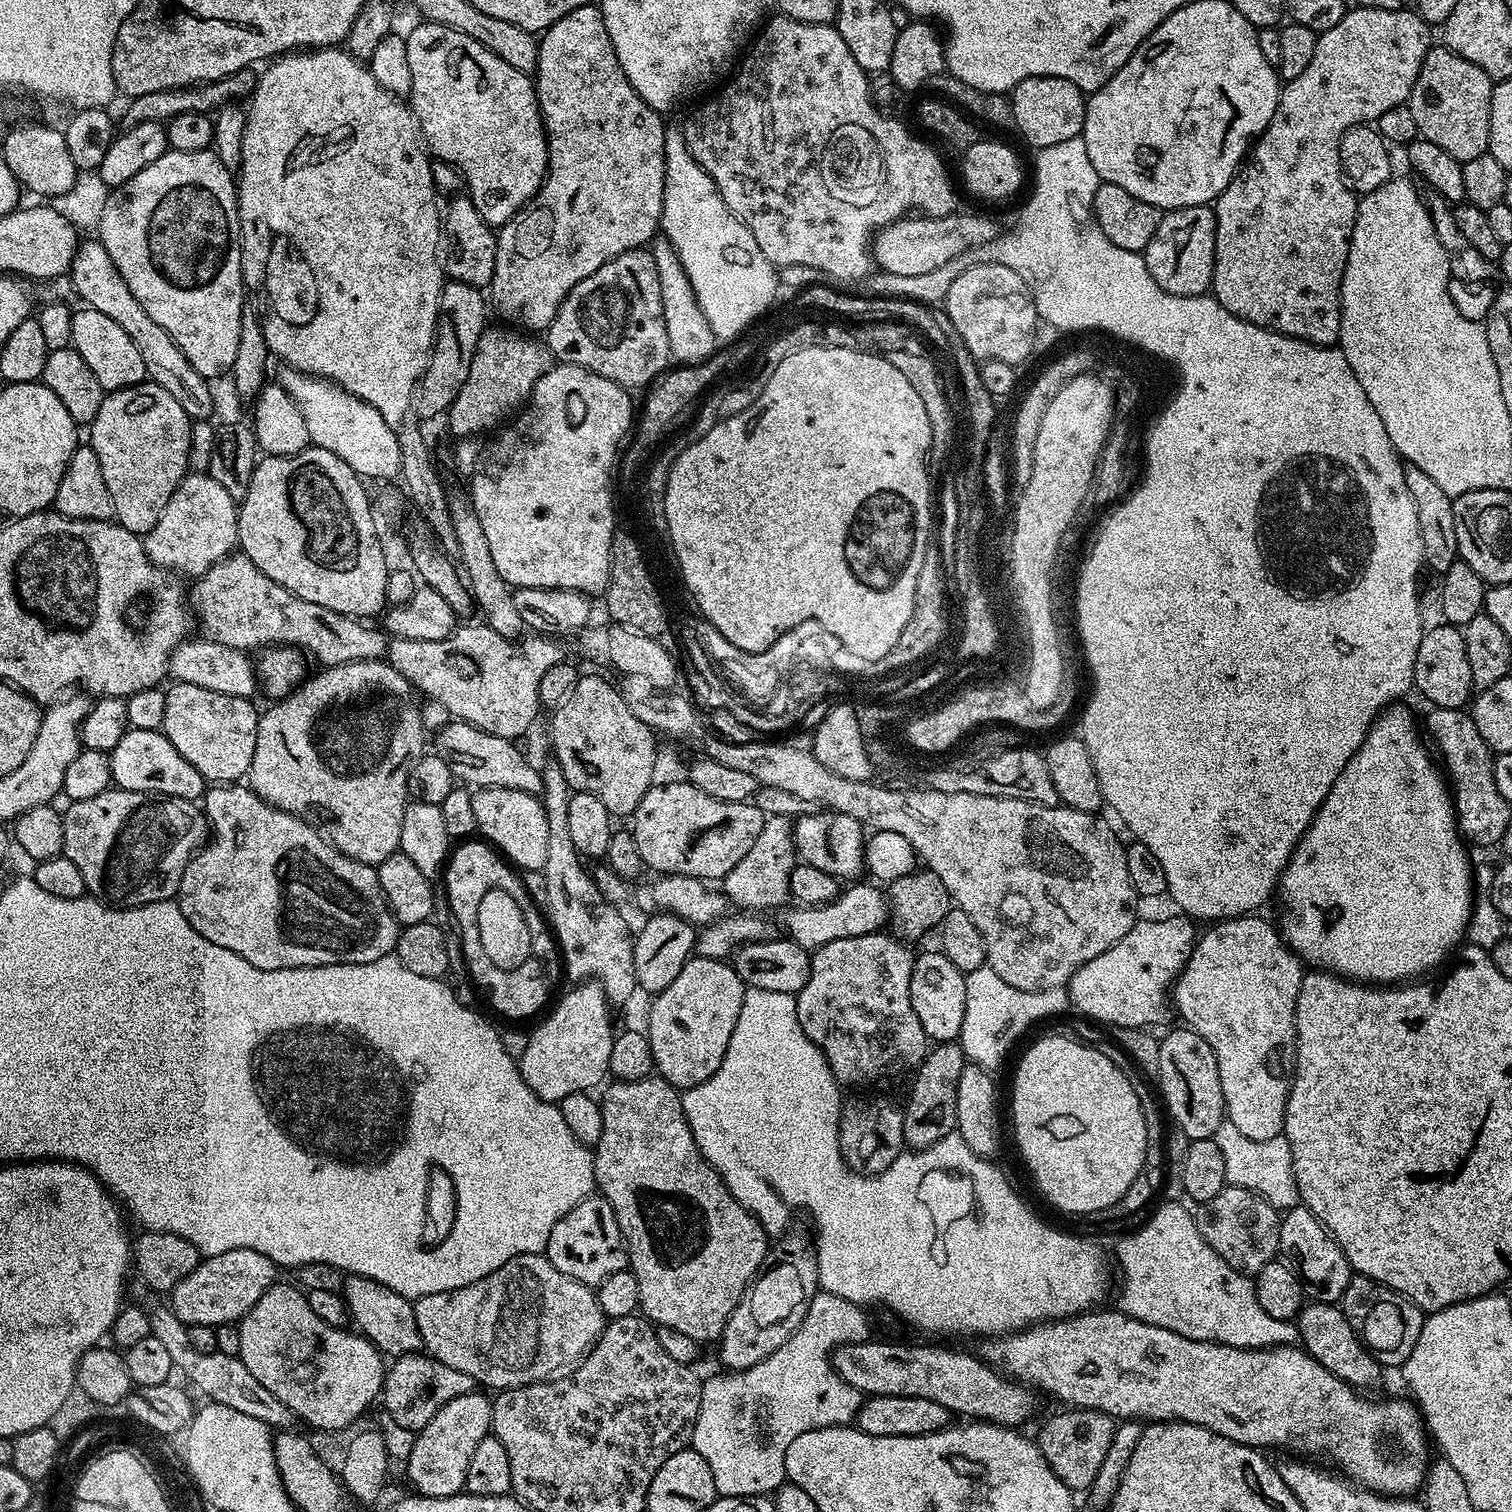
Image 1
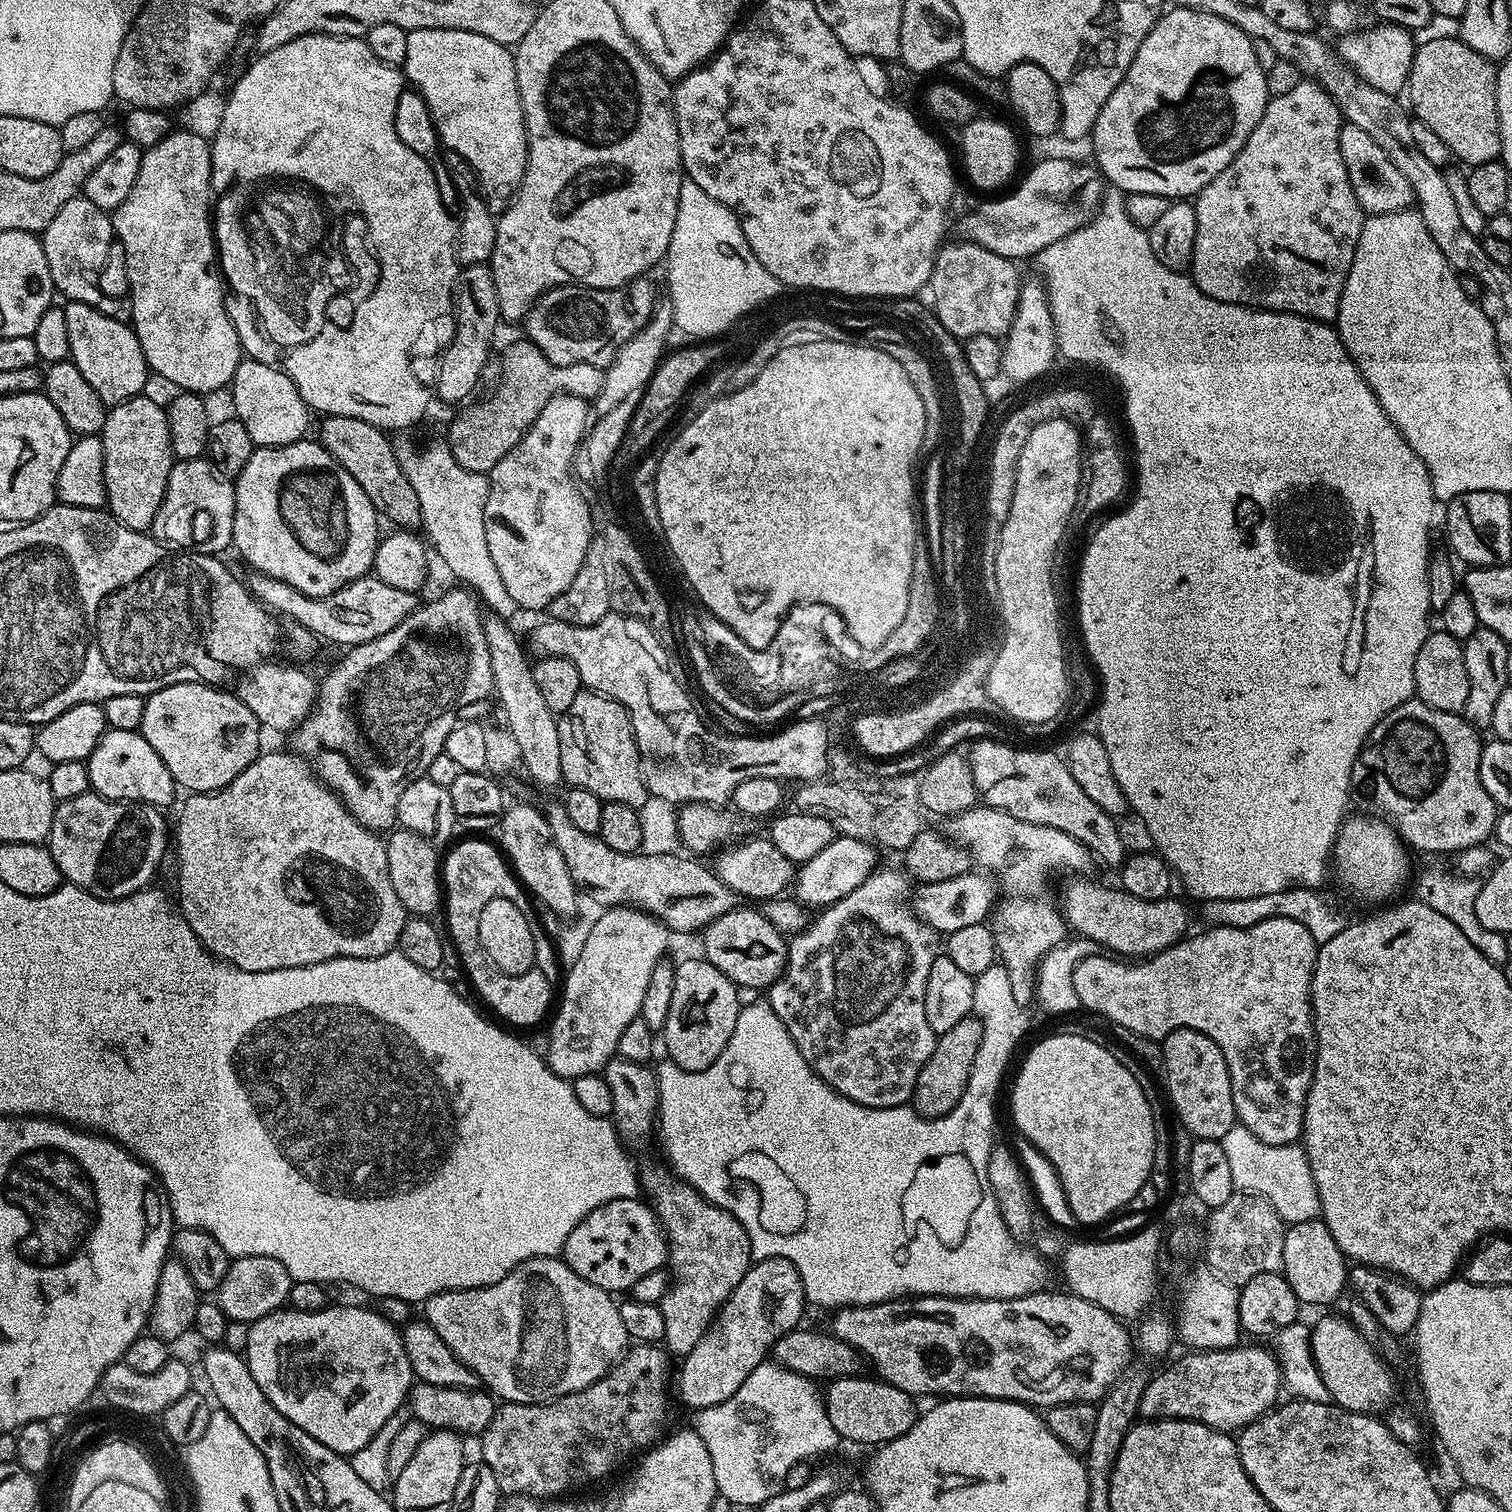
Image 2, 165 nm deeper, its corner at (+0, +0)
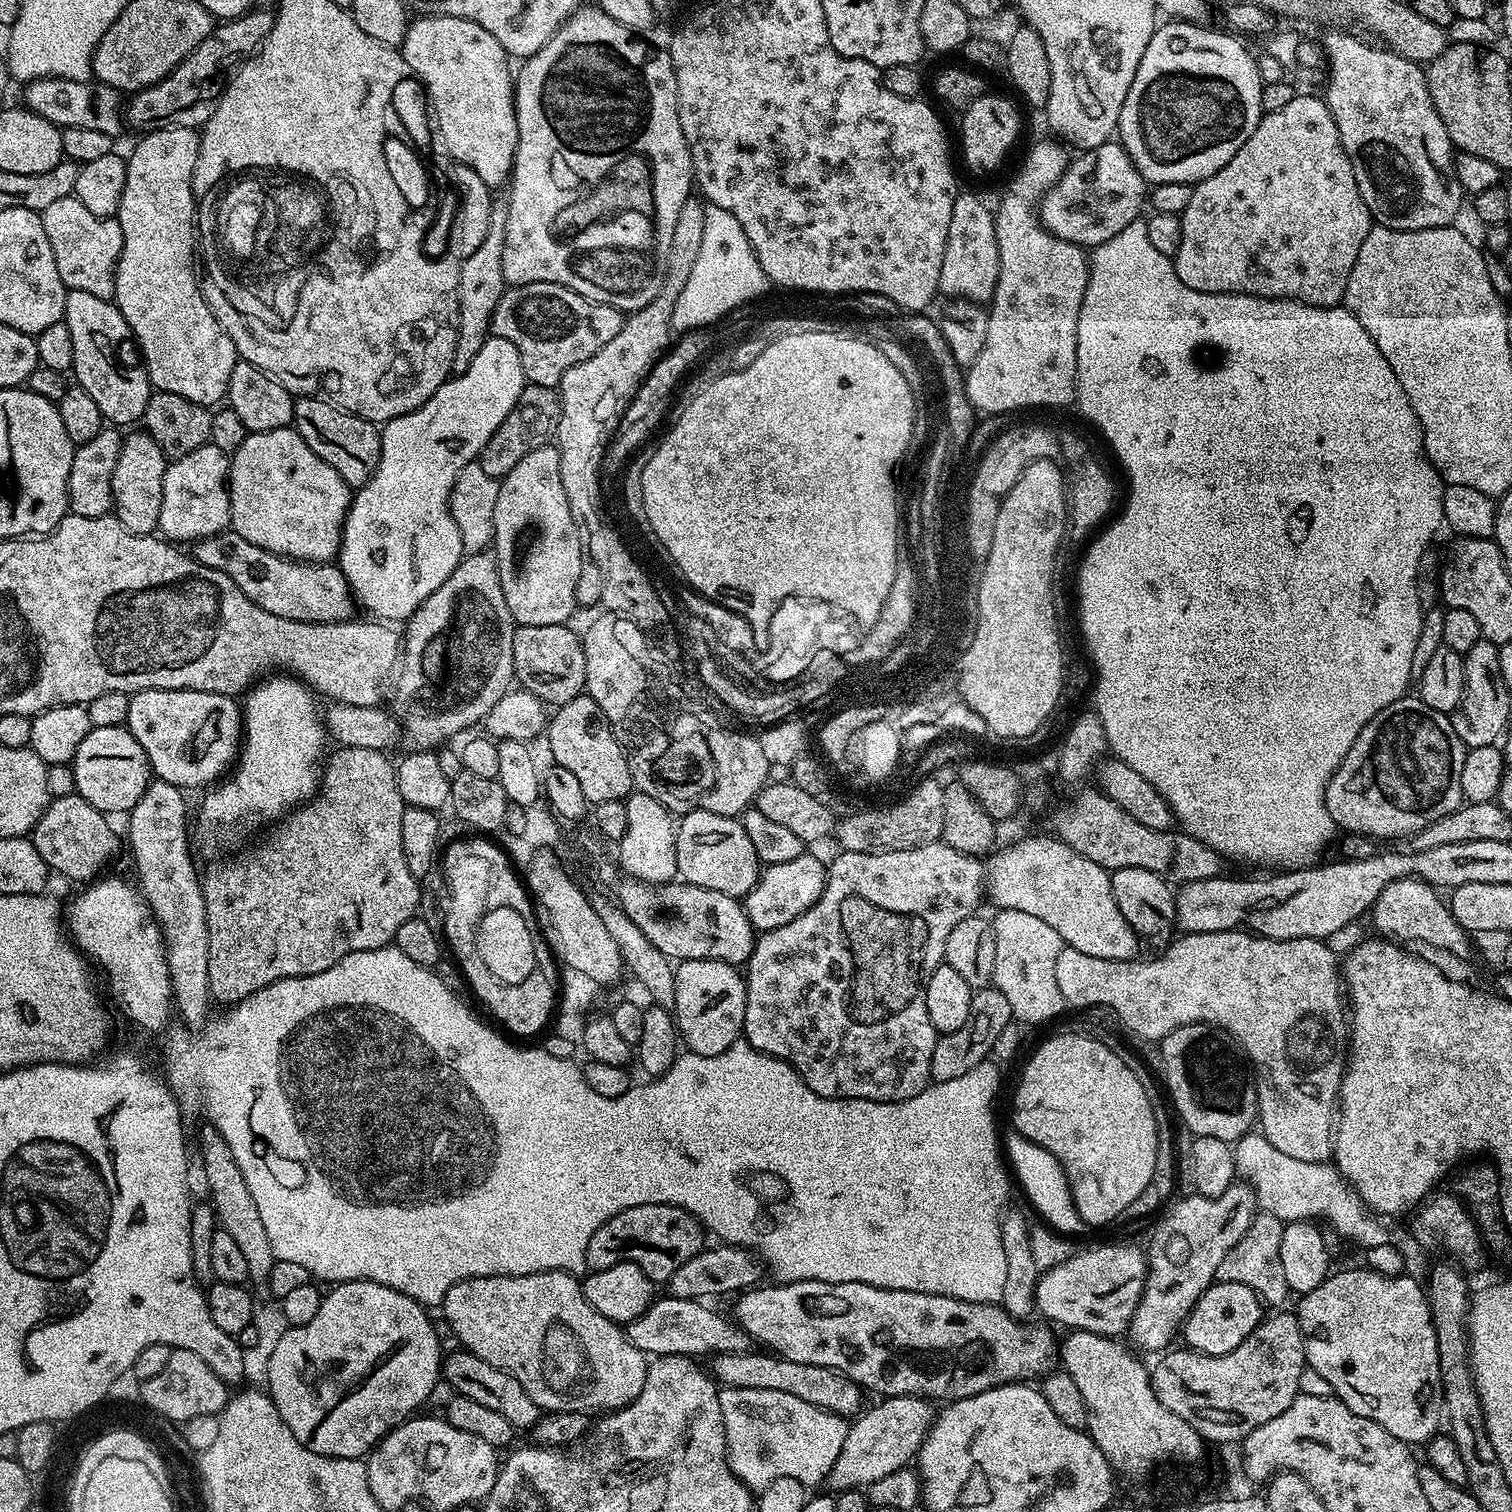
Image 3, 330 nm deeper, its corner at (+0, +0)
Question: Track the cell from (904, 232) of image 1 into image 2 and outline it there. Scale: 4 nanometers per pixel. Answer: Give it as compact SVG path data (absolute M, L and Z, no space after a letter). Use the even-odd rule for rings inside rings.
M1072 160L1038 161L1009 196L978 205L961 222L963 239L1013 262L1021 262L1027 256L1034 258L1046 246L1054 246L1066 234L1074 234L1074 230L1086 226L1099 212L1106 181L1088 164L1075 164Z

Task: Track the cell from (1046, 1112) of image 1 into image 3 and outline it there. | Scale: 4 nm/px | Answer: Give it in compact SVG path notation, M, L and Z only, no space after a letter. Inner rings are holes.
M1072 1032L1052 1036L1029 1058L1016 1084L1011 1127L1058 1158L1068 1179L1074 1206L1085 1225L1119 1221L1126 1206L1152 1181L1158 1134L1148 1092L1134 1070L1126 1066L1123 1055L1092 1036L1075 1036Z

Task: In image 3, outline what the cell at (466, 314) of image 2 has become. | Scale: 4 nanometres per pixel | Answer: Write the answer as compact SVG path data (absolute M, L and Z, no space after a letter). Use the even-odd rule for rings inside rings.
M493 203L490 214L490 230L486 230L486 238L478 245L478 250L474 250L474 254L459 261L460 273L456 283L458 301L456 356L452 359L453 369L457 373L465 372L470 366L474 354L478 354L478 350L482 350L484 341L490 335L494 306L506 287L502 274L502 246L506 234L507 213L507 207L503 203Z

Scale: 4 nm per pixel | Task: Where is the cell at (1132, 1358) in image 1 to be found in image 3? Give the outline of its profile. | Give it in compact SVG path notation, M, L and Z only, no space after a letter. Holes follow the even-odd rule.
M799 1280L793 1284L787 1282L773 1283L773 1288L757 1286L745 1291L739 1297L736 1304L735 1323L748 1336L752 1337L757 1345L765 1344L769 1353L775 1354L782 1360L790 1362L806 1362L810 1366L826 1366L846 1374L861 1389L877 1392L877 1397L887 1398L890 1396L922 1396L933 1402L951 1402L961 1400L974 1394L982 1394L991 1388L997 1388L1003 1384L1015 1384L1017 1382L1032 1382L1037 1378L1053 1371L1058 1364L1058 1340L1052 1337L1053 1329L1043 1323L1032 1324L1023 1320L1015 1320L1013 1316L1000 1304L979 1304L978 1302L962 1302L958 1298L946 1298L938 1294L926 1294L925 1292L911 1292L910 1290L890 1290L870 1286L862 1282L818 1282L817 1280Z

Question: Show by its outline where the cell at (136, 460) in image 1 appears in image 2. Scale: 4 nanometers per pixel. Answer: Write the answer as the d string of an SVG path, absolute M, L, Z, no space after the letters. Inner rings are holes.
M148 394L111 405L104 417L102 439L107 511L130 530L148 532L164 501L174 463L167 411L161 405L159 408Z

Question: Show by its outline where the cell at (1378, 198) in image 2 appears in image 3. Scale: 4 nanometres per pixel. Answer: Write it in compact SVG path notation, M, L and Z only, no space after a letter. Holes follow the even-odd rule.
M1328 30L1322 39L1322 47L1326 57L1326 80L1328 76L1328 89L1322 92L1322 99L1328 105L1330 114L1334 118L1334 126L1338 126L1338 138L1342 138L1342 146L1346 150L1346 158L1350 158L1350 166L1354 166L1354 182L1358 182L1358 194L1362 194L1362 202L1370 210L1373 221L1379 227L1393 228L1399 232L1409 232L1410 230L1430 230L1431 228L1446 228L1453 223L1452 220L1460 212L1460 207L1465 207L1466 193L1459 184L1456 177L1456 165L1454 163L1454 145L1448 137L1446 126L1434 110L1434 102L1430 98L1428 89L1428 78L1425 69L1412 60L1402 58L1391 48L1385 48L1371 39L1360 34L1353 34L1348 30Z

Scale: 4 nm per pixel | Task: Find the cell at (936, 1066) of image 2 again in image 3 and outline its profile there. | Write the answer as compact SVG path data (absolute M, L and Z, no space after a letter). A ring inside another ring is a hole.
M994 986L975 989L966 1022L962 1022L958 1030L943 1033L936 1041L934 1054L930 1058L932 1080L937 1084L950 1082L950 1078L962 1078L962 1074L974 1070L974 1066L985 1063L992 1055L998 1034L1013 1020L1010 1002L998 989Z

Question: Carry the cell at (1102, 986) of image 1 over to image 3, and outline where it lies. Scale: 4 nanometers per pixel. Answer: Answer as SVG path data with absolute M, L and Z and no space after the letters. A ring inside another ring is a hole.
M1002 908L995 914L996 920L991 921L996 933L992 984L1009 1000L1012 1015L1021 1025L1044 1024L1054 1019L1066 1008L1062 990L1058 990L1058 978L1054 978L1058 954L1066 946L1063 938L1046 922L1022 914L1022 910Z

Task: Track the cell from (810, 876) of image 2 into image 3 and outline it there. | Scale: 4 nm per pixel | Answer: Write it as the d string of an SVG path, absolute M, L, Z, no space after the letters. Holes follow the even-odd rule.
M811 854L799 856L791 862L767 865L761 871L756 885L742 898L744 913L750 918L757 933L778 930L778 926L786 926L786 922L794 922L794 918L810 910L810 906L818 902L824 889L825 875L825 861L822 862Z

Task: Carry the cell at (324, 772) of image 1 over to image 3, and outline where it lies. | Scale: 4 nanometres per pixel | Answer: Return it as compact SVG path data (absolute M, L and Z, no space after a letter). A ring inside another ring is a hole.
M491 551L470 552L460 565L418 606L413 616L408 617L402 632L402 659L398 664L396 680L396 708L406 740L416 750L436 750L451 736L464 732L481 723L485 716L514 684L514 630L517 625L506 606L506 594L500 585L500 567Z

